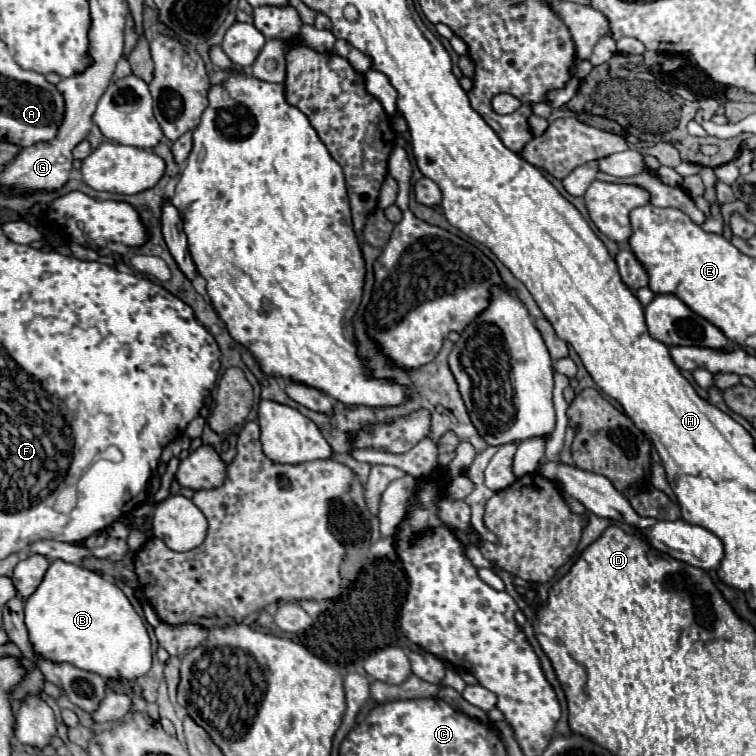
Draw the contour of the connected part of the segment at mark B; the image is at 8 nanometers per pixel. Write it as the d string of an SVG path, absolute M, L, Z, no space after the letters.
M56 559L50 563L42 583L24 603L24 623L28 629L28 639L36 655L52 663L72 663L78 669L92 671L104 679L136 679L150 671L152 653L150 637L140 615L134 611L128 597L120 587L108 583L102 575L74 563Z

